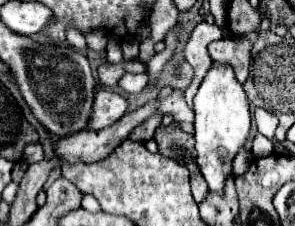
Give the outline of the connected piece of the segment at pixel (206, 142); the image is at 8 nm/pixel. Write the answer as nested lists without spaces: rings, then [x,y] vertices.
[[[212,66],[206,74],[204,82],[194,96],[194,138],[196,138],[196,154],[198,168],[208,182],[210,192],[222,194],[226,180],[234,178],[232,162],[240,148],[244,148],[250,136],[250,110],[248,98],[242,90],[242,84],[236,80],[232,66]]]

